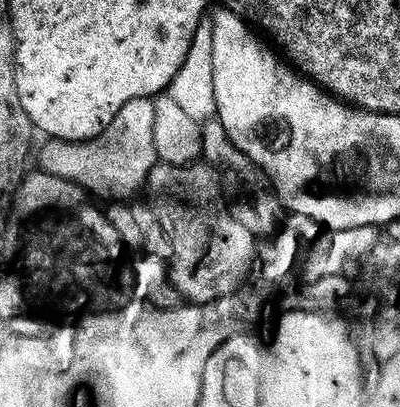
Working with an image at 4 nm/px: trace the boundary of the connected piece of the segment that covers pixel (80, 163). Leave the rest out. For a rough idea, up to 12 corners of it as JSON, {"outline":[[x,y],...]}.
{"outline":[[154,98],[84,143],[48,138],[38,170],[111,201],[157,166]]}

